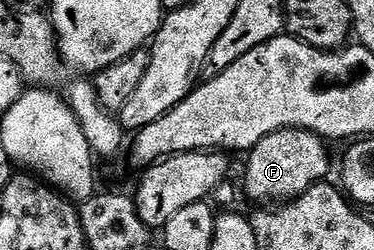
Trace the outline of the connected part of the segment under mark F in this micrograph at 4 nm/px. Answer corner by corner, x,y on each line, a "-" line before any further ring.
284,128
272,132
247,153
246,160
249,161
245,164
244,195
246,192
251,199
258,200
261,206
296,200
328,177
325,175
329,172
329,152
325,147
327,144
322,137
301,128

